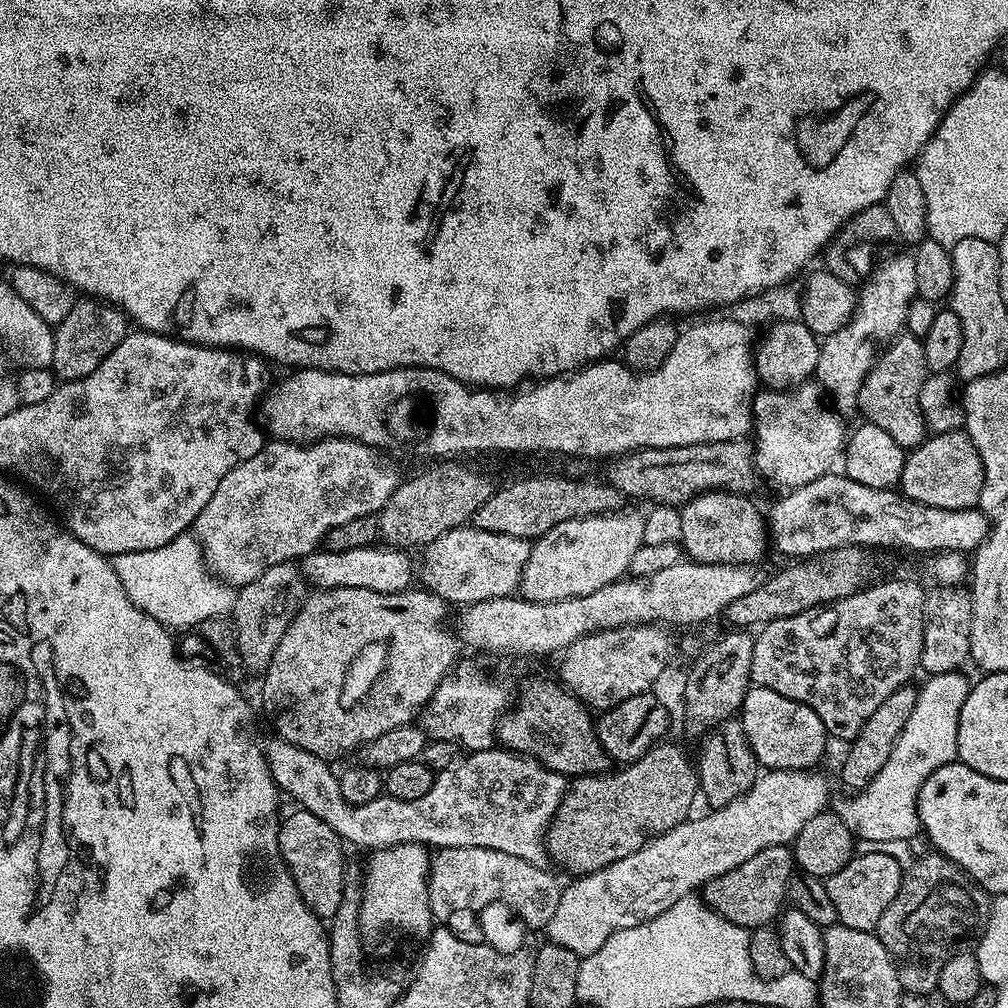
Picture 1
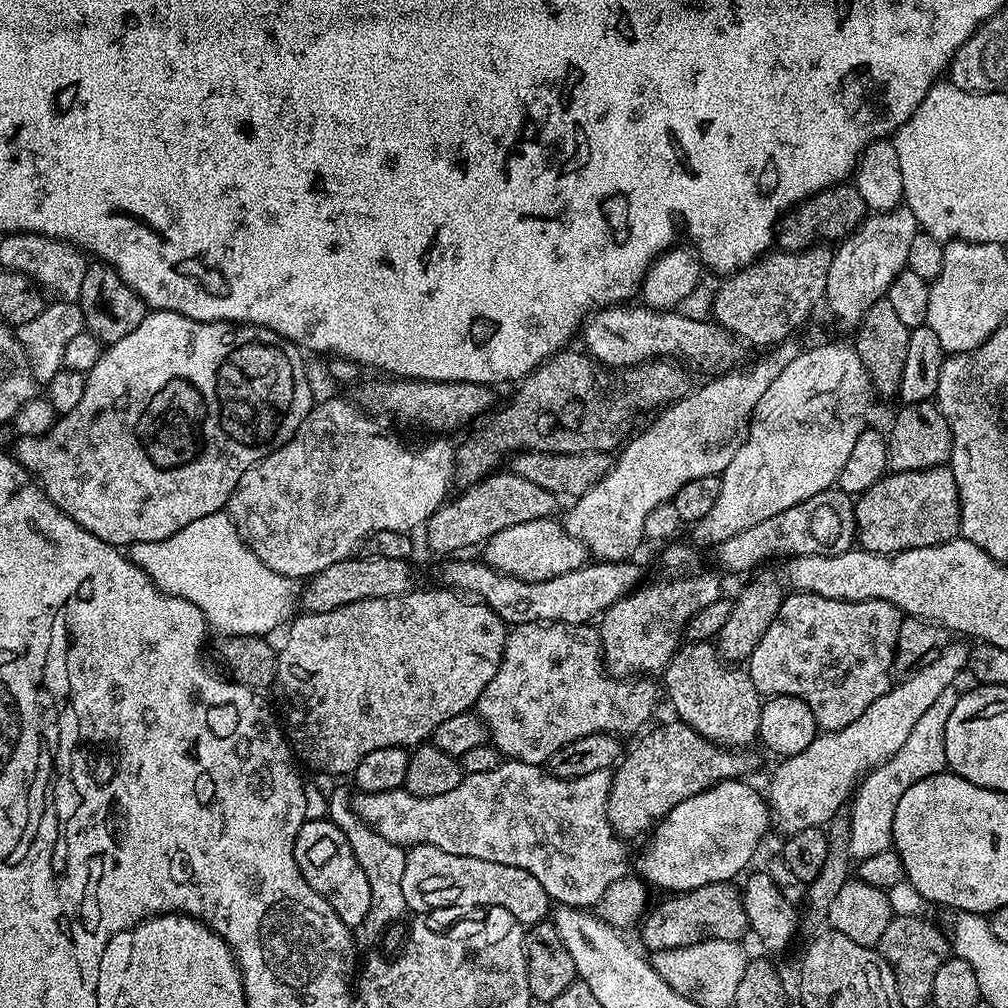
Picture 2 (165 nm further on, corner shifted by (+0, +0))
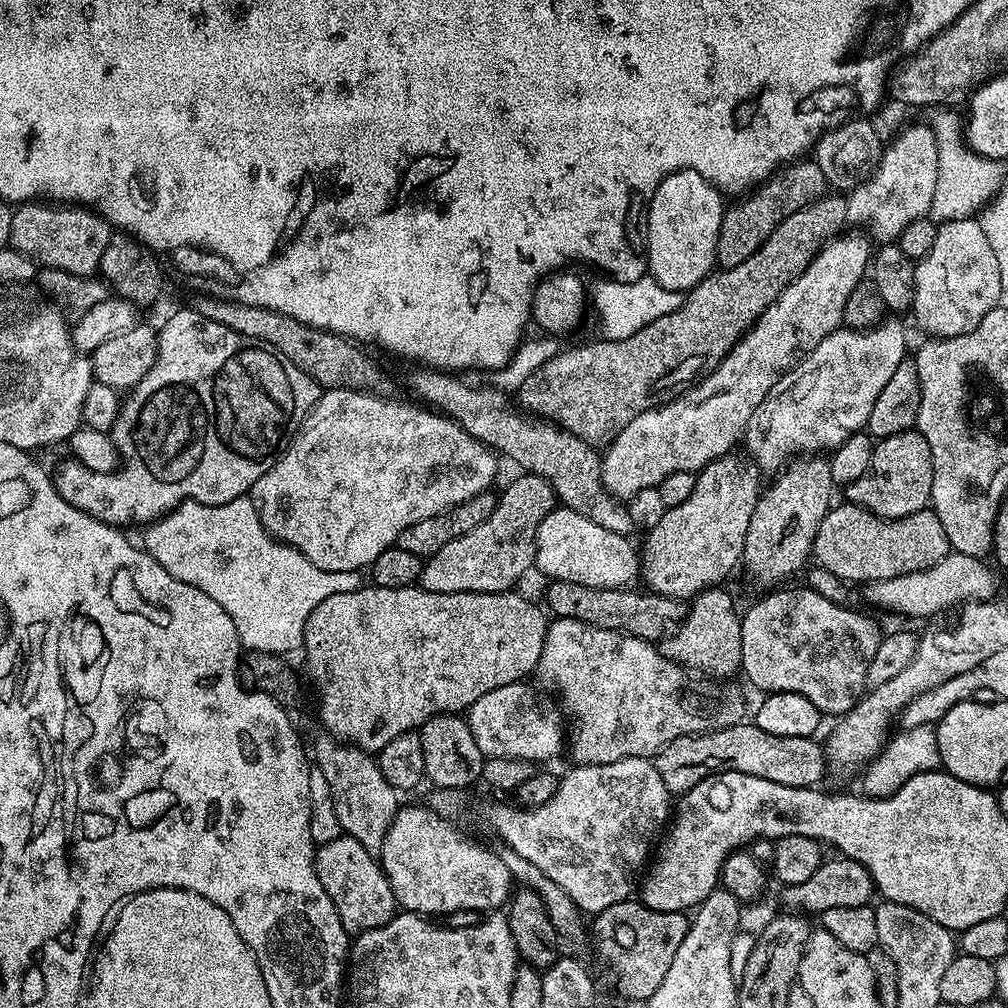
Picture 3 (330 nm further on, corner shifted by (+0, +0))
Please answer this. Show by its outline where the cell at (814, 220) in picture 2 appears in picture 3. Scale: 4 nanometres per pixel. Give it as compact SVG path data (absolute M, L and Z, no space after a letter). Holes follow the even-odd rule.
M804 158L791 166L771 175L758 190L747 195L741 204L727 209L722 218L716 247L716 263L720 268L733 268L738 262L746 262L774 234L774 230L790 214L807 208L816 200L821 200L829 191L828 179L820 167L811 159Z

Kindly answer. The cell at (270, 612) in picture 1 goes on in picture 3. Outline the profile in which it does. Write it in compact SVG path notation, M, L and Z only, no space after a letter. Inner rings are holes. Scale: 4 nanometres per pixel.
M520 474L520 477L505 490L504 493L499 493L494 510L490 514L490 518L486 518L478 526L474 526L474 530L470 530L466 534L462 534L462 538L454 538L450 542L446 542L446 546L442 546L442 550L438 550L438 554L427 557L424 560L424 568L420 571L419 587L437 592L438 594L458 594L459 592L507 592L517 587L516 583L527 574L528 571L533 571L536 562L536 531L538 526L542 526L542 518L546 518L546 514L550 514L553 508L557 507L556 492L546 483L541 476L531 474Z

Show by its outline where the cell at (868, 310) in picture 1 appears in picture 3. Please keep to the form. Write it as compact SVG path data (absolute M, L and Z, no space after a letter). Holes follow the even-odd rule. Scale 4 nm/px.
M905 127L885 147L876 173L846 196L848 224L865 228L860 230L880 244L899 241L902 230L906 230L910 222L925 219L932 210L934 186L938 186L938 142L931 127L912 127Z

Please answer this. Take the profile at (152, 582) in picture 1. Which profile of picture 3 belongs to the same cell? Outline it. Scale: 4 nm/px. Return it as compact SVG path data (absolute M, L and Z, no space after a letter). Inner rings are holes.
M247 495L225 504L199 504L186 500L175 510L143 529L142 547L148 555L178 582L186 582L202 594L210 594L234 622L238 638L245 649L254 652L289 654L304 643L304 627L310 614L326 598L339 592L353 592L361 587L360 572L327 572L310 562L297 548L272 539L262 526L255 504Z

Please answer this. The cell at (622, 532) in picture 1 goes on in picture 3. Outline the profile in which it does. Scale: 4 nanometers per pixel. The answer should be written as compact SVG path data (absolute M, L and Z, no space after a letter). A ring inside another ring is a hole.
M848 235L833 238L824 245L823 250L810 262L810 266L806 266L806 270L797 280L786 285L782 295L760 315L752 329L732 347L728 357L712 373L664 407L638 414L638 418L634 418L634 422L630 422L630 426L626 426L626 430L622 430L622 434L618 434L618 438L607 445L602 456L602 475L607 491L627 502L634 494L659 486L666 478L670 478L670 474L699 472L710 462L729 455L733 451L732 447L739 440L741 443L745 439L754 410L768 397L770 390L804 357L809 356L818 346L818 342L822 342L822 338L844 324L846 298L850 298L850 290L854 290L854 286L865 279L866 269L870 264L869 241L863 235Z

